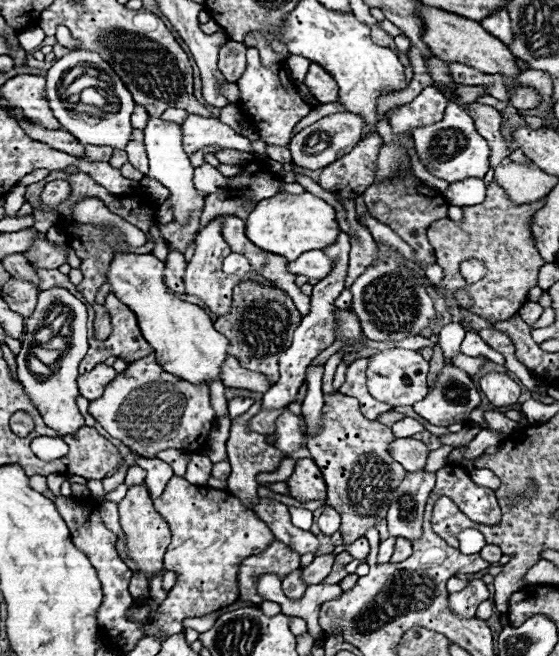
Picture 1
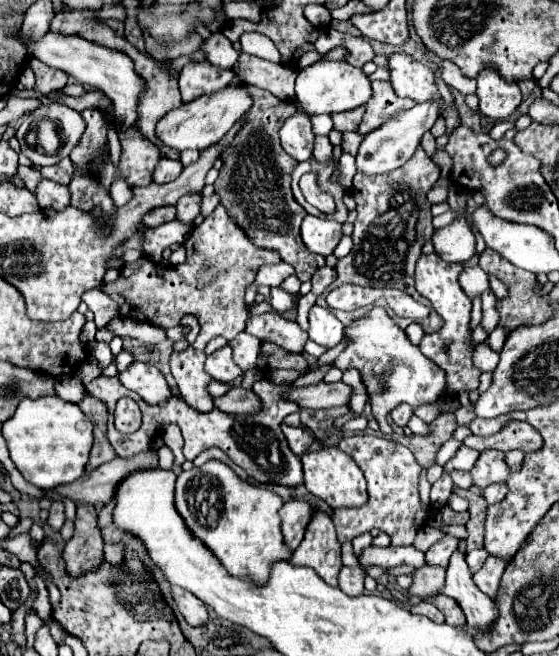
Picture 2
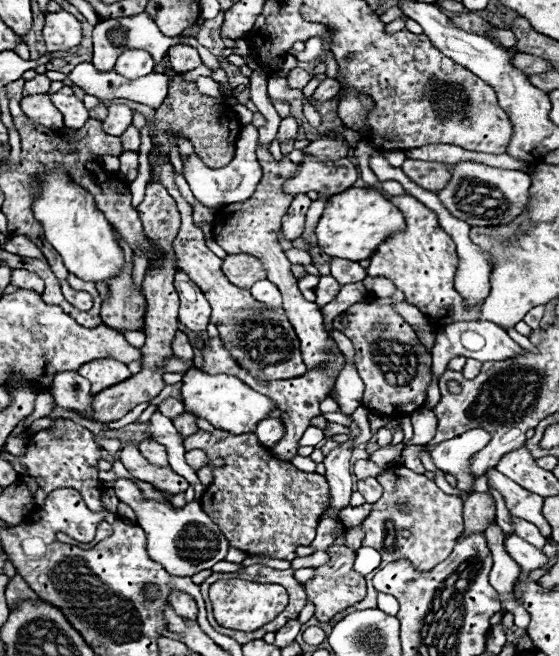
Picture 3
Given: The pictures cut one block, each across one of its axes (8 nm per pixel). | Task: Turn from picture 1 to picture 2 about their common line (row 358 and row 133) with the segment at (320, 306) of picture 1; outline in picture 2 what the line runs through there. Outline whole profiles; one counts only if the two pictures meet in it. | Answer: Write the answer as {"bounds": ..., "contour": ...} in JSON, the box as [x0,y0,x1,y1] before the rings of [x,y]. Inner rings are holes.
{"bounds":[280,110,314,162],"contour":[[[300,110],[294,112],[280,128],[280,142],[286,154],[290,154],[296,162],[312,158],[314,132],[310,126],[310,116]]]}

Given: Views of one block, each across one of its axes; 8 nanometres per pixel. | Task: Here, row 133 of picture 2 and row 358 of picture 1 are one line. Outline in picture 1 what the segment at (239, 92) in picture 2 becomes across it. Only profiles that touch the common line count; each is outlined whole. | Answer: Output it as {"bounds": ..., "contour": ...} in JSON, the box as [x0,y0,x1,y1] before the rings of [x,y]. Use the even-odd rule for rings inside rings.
{"bounds":[108,254,228,386],"contour":[[[116,254],[110,268],[108,268],[108,280],[112,286],[112,292],[128,304],[134,314],[138,316],[140,330],[144,338],[150,342],[156,354],[156,362],[170,374],[188,380],[196,386],[204,386],[210,380],[220,380],[220,368],[228,358],[228,340],[220,332],[214,330],[210,316],[196,304],[182,302],[174,294],[166,292],[164,284],[164,262],[158,260],[154,254]]]}

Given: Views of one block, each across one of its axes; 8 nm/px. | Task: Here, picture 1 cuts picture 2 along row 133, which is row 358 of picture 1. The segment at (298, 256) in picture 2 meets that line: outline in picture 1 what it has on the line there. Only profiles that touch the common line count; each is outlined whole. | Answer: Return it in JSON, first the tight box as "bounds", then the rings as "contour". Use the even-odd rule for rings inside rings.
{"bounds":[214,282,302,382],"contour":[[[240,282],[234,286],[232,310],[228,316],[218,318],[214,328],[230,340],[230,354],[240,360],[244,368],[266,374],[272,382],[278,380],[278,358],[290,346],[292,334],[302,316],[286,292],[256,282]]]}

